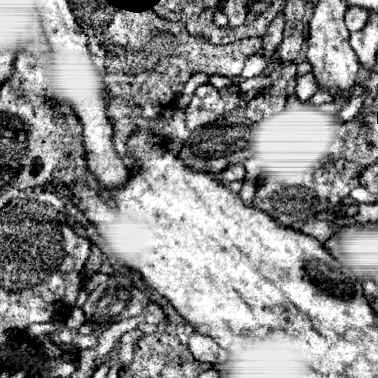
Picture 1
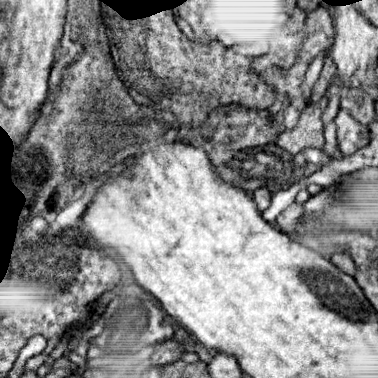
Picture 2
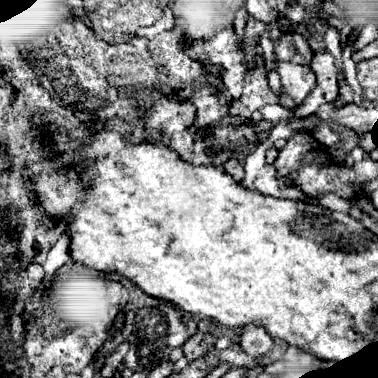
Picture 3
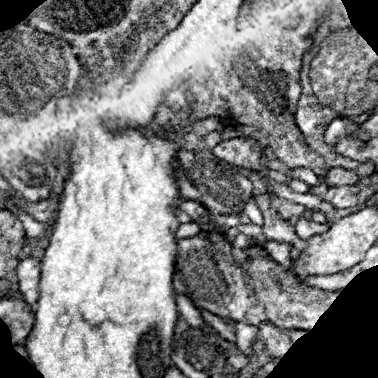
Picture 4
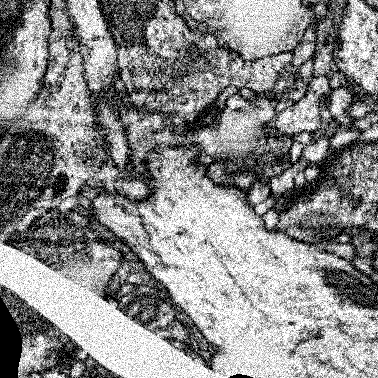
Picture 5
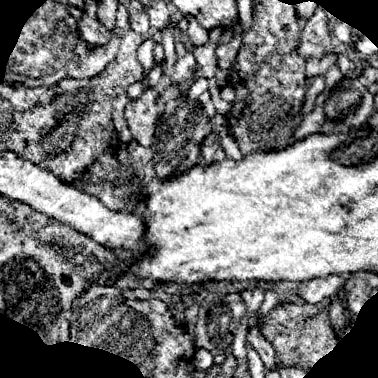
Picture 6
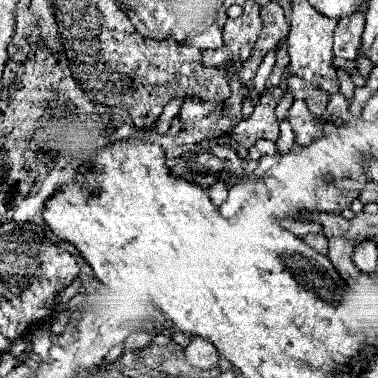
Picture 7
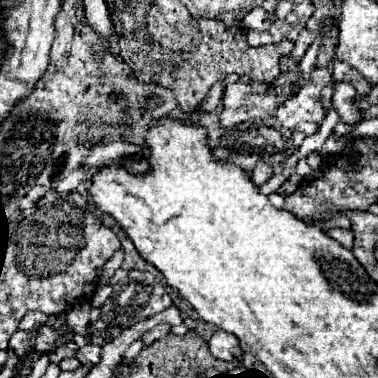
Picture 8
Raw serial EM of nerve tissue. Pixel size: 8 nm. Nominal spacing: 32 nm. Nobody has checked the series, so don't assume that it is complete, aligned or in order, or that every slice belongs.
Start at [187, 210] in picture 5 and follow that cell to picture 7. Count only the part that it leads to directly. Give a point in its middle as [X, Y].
[278, 311]

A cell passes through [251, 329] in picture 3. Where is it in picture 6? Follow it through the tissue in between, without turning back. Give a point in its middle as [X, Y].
[313, 290]

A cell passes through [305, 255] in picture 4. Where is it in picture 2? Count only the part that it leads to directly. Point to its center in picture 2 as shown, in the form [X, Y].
[356, 49]

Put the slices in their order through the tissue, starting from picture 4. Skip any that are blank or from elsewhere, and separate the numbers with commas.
4, 6, 1, 5, 8, 7, 2, 3

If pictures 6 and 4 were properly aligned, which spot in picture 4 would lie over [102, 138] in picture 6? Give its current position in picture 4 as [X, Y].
[233, 109]

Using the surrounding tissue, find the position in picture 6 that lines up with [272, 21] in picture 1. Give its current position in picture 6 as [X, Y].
[129, 11]

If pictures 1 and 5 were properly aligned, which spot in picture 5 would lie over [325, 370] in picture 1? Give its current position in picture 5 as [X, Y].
[359, 372]

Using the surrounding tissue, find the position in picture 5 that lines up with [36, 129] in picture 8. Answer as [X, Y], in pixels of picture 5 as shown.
[33, 152]

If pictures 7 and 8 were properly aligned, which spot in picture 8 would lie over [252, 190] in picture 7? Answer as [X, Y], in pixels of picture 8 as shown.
[294, 170]

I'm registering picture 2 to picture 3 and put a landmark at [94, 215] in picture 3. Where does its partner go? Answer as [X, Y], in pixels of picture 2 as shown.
[115, 193]

